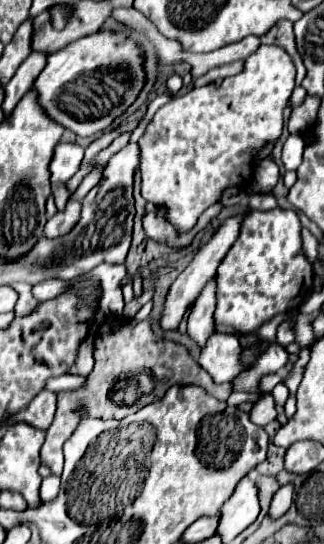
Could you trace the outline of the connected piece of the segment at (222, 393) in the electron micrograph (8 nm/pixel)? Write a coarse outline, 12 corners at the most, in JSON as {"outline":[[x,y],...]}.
{"outline":[[149,319],[107,321],[87,385],[57,393],[41,463],[63,469],[81,415],[123,419],[173,385],[227,401],[187,349]]}

